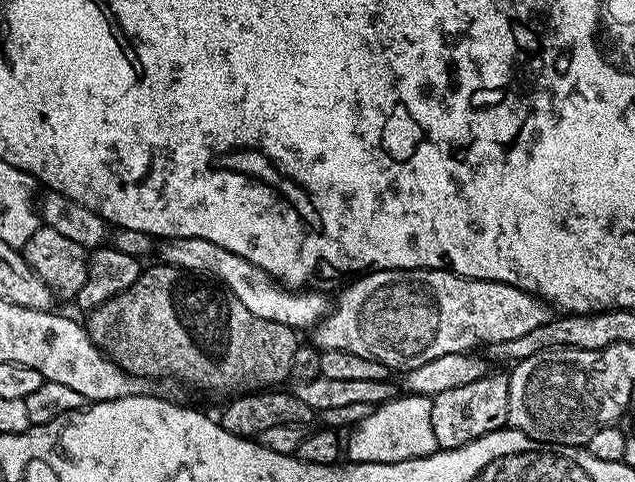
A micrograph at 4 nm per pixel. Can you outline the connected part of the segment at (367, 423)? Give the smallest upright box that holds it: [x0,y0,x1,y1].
[344,394,440,464]

